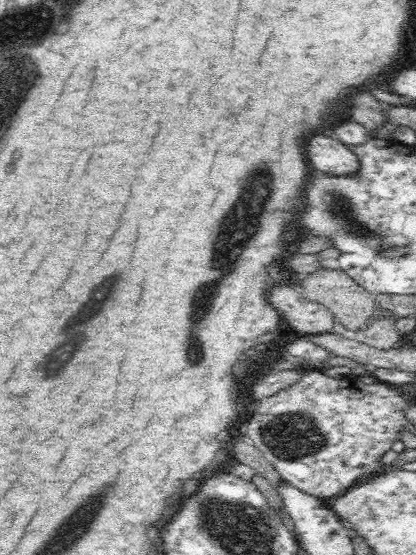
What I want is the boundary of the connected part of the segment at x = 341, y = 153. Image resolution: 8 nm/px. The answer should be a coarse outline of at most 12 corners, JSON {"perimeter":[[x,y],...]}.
{"perimeter":[[328,134],[307,142],[308,164],[331,177],[354,177],[360,161]]}

